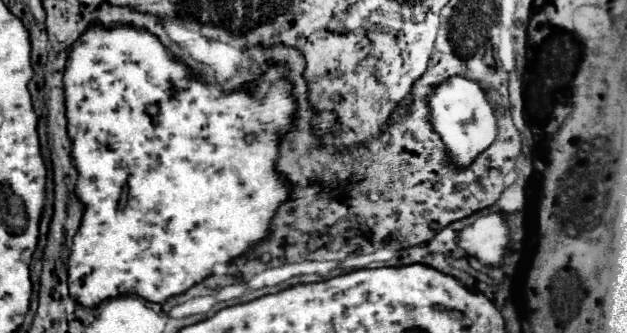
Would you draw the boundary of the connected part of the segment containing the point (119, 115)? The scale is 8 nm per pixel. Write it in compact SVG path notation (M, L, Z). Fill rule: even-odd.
M100 24L90 26L82 38L74 44L66 72L64 72L64 92L66 92L66 118L68 118L68 134L72 138L72 158L78 170L78 184L76 194L86 204L86 212L80 224L78 234L74 236L70 260L68 260L68 286L70 294L86 308L98 306L106 298L122 296L122 294L136 294L150 302L164 302L170 296L184 294L190 286L198 284L210 274L210 268L216 262L230 262L232 258L244 254L250 246L258 240L266 238L270 218L274 210L288 200L288 186L286 182L274 172L274 162L278 158L278 136L290 128L292 122L292 96L290 84L284 80L284 70L278 66L270 66L262 82L270 82L270 88L262 96L252 96L248 92L222 92L218 98L210 94L210 88L190 76L190 70L174 60L168 50L158 42L156 36L150 32L142 32L130 26L120 26L114 30L106 30ZM252 132L256 140L252 144L244 142L244 134Z

